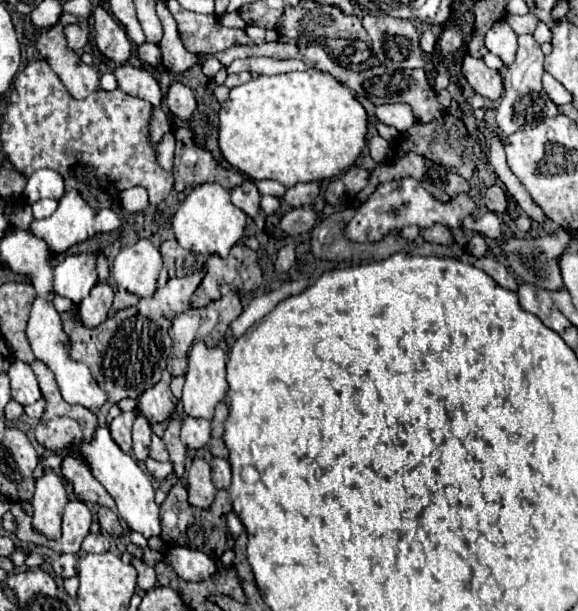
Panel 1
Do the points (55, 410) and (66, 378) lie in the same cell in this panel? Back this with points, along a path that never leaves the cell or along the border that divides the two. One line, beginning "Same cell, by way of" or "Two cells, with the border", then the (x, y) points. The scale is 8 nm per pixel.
Two cells, with the border (37, 360), (42, 361), (44, 365), (50, 368), (66, 403), (82, 405), (82, 407), (91, 409), (94, 412)

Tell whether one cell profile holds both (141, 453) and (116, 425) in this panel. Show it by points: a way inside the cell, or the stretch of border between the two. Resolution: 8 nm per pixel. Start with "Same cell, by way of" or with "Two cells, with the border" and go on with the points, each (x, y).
Two cells, with the border (131, 453), (133, 444), (131, 432), (133, 423), (136, 420), (136, 417), (138, 416), (138, 412)

